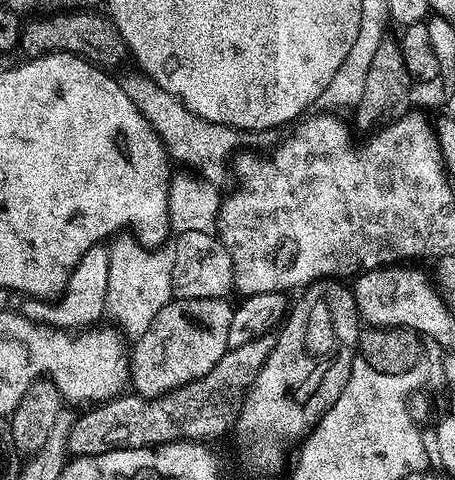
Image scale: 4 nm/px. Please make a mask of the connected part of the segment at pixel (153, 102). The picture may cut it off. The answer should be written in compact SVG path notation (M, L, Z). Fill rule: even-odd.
M137 73L121 78L123 90L130 95L131 101L154 127L160 141L173 162L180 162L184 167L194 170L208 182L221 186L230 173L230 158L235 154L241 132L229 125L210 123L201 116L194 115L181 101L170 95L164 88L158 87L145 73ZM234 151L234 152L233 152ZM230 156L230 157L229 157ZM229 157L229 161L228 161Z

